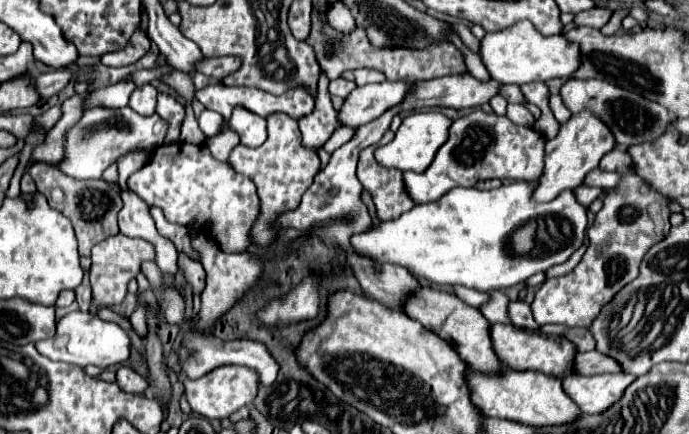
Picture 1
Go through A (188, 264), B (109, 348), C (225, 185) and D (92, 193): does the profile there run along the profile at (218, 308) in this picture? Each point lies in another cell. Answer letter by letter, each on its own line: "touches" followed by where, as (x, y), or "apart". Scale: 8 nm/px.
A: touches (205, 276)
B: apart
C: touches (219, 246)
D: apart

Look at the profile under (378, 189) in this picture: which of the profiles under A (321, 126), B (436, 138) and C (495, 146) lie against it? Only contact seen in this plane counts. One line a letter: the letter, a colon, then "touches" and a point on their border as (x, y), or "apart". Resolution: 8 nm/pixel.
A: apart
B: touches (382, 164)
C: touches (407, 190)

